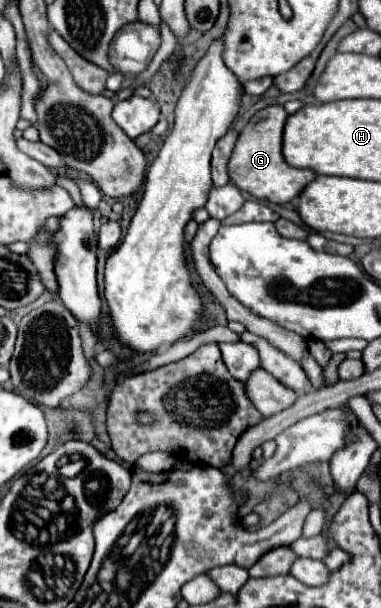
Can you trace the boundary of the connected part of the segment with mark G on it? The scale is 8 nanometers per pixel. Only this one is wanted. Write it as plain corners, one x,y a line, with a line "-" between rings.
268,106
256,112
246,128
240,132
236,146
232,150
232,158
228,162
230,180
244,192
252,194
258,200
266,200
272,204
286,204
296,198
314,178
316,172
302,170
286,164
282,156
282,130
288,114
282,106

